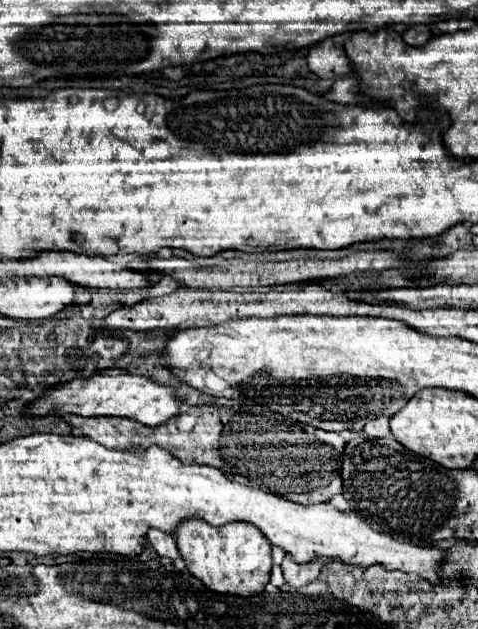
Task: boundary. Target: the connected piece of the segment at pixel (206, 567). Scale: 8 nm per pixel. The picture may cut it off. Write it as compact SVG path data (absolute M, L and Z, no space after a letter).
M190 517L176 527L174 539L188 571L194 577L202 579L210 591L228 595L254 595L262 591L270 579L272 545L252 523L232 521L222 527L214 527L204 519Z

